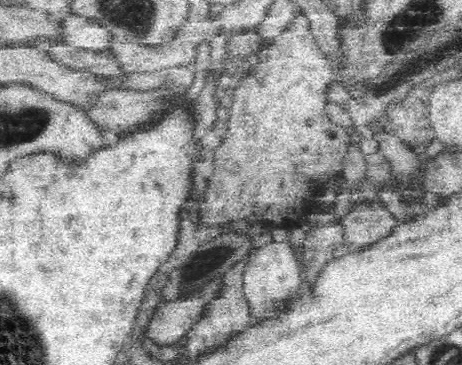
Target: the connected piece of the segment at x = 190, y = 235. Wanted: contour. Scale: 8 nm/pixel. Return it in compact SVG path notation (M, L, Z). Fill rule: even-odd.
M189 218L181 219L176 248L169 255L167 262L158 268L161 275L167 276L172 269L180 267L199 248L201 242L197 239L198 228L197 222L191 222Z

